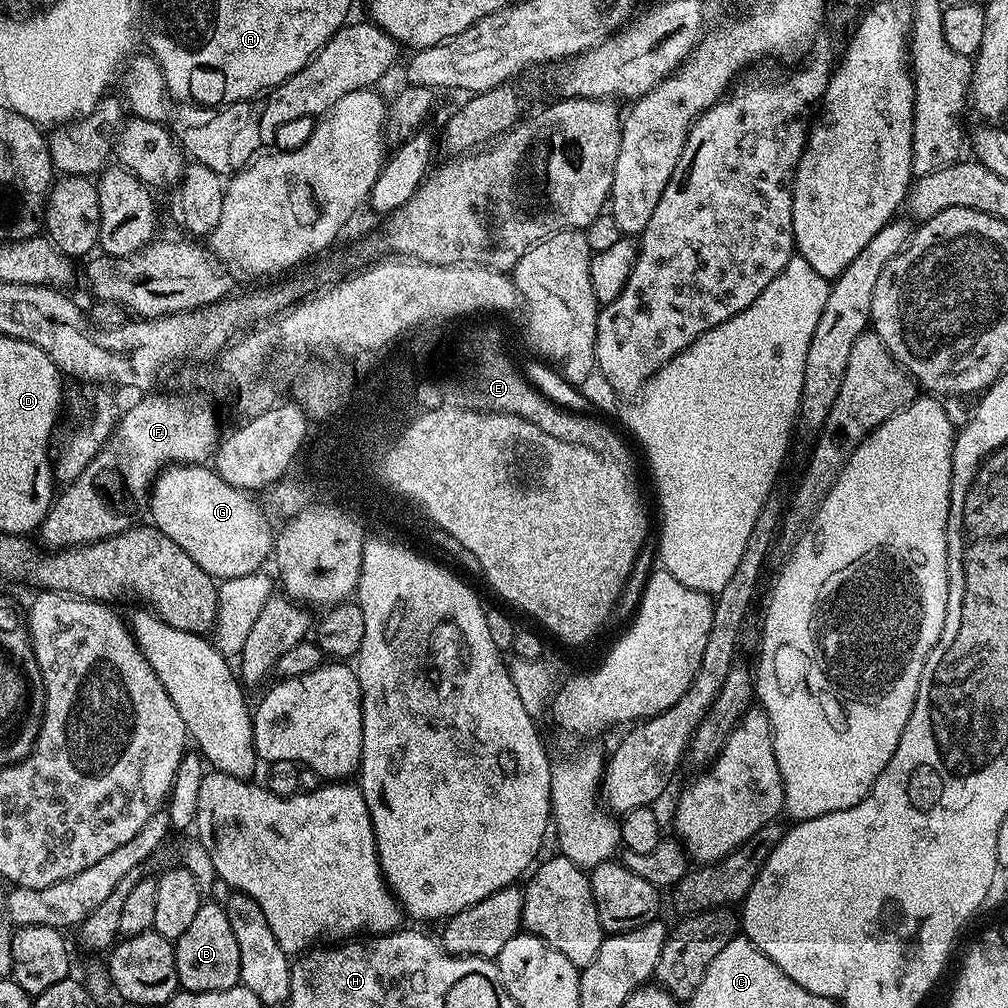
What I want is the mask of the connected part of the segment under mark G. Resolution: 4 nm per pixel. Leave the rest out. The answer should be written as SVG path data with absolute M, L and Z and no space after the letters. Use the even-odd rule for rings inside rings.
M173 464L165 467L156 477L146 504L151 507L153 527L166 534L176 546L181 546L213 579L223 582L257 573L273 553L274 531L264 520L257 501L252 499L243 488L226 483L211 467L204 464Z

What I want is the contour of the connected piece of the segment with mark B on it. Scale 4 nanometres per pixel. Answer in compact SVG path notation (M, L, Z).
M201 903L194 922L174 941L176 969L180 988L186 992L221 992L240 984L240 963L238 962L238 941L230 926L227 907Z

